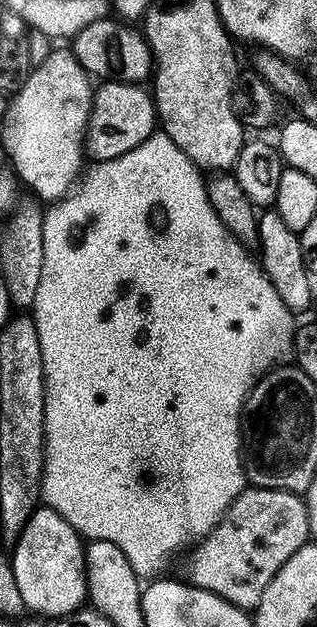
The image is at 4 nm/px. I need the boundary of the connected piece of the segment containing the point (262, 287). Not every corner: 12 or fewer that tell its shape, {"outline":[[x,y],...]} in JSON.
{"outline":[[164,133],[48,208],[44,506],[140,577],[294,312]]}

